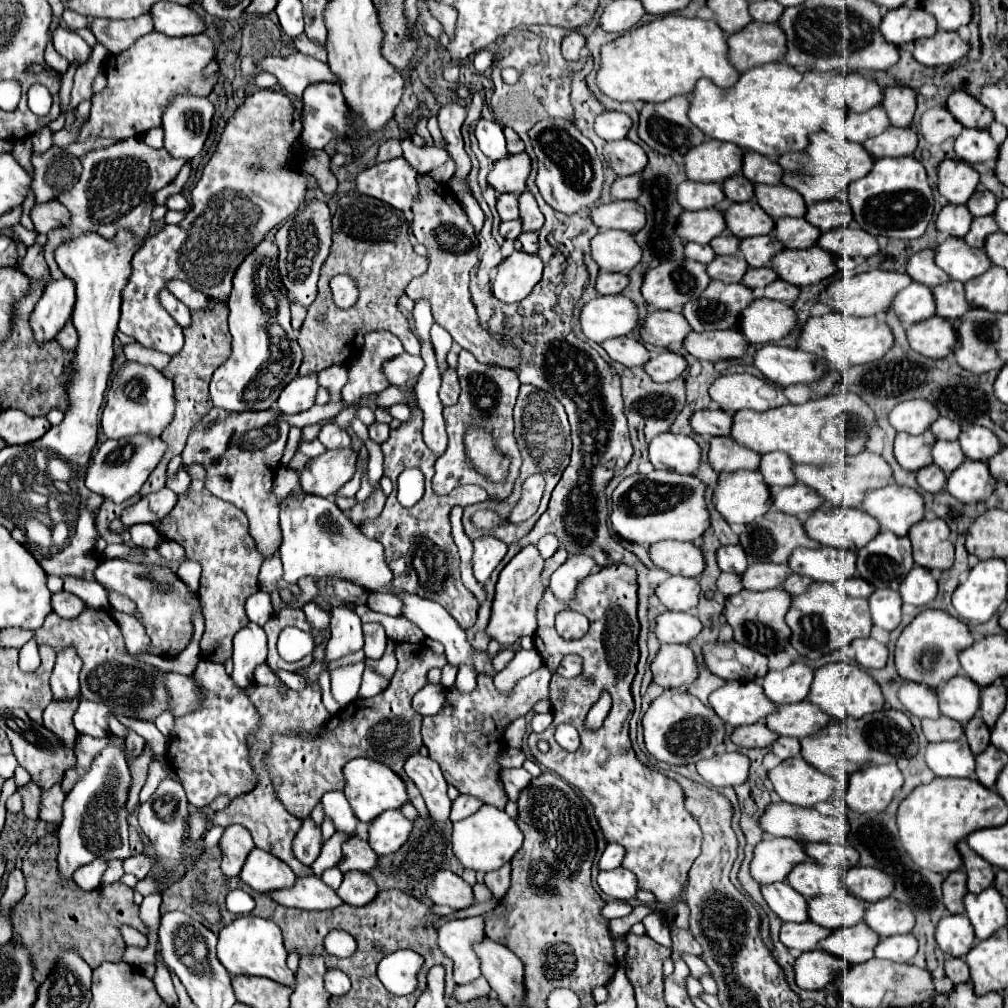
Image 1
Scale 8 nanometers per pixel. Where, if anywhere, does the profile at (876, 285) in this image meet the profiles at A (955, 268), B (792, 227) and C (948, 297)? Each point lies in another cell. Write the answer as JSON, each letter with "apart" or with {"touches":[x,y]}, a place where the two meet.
{"A":"apart","B":"apart","C":"apart"}

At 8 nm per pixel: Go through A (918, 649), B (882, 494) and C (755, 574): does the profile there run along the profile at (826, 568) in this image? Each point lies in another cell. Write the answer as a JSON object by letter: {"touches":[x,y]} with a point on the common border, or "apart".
{"A":"apart","B":"apart","C":{"touches":[790,567]}}

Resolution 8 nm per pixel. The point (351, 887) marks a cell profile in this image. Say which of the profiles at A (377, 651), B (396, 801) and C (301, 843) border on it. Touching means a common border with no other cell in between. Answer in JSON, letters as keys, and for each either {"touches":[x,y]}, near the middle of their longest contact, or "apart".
{"A":"apart","B":"apart","C":"apart"}

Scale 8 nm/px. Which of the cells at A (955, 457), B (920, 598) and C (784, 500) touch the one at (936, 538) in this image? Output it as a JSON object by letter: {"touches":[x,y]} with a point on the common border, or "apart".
{"A":"apart","B":{"touches":[923,567]},"C":"apart"}

